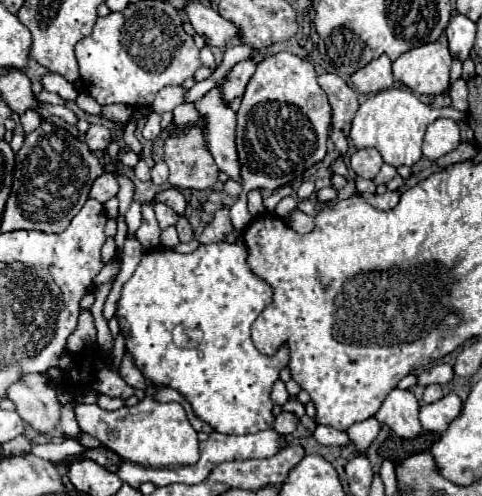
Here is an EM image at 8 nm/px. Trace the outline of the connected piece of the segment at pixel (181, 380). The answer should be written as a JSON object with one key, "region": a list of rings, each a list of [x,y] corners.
{"region":[[[210,243],[200,245],[190,255],[170,249],[146,251],[136,273],[122,287],[116,315],[120,321],[128,321],[126,331],[132,335],[128,337],[128,351],[148,381],[156,387],[172,387],[180,391],[192,405],[194,413],[214,431],[248,435],[272,429],[272,385],[290,359],[286,345],[268,357],[262,355],[250,339],[250,325],[270,301],[272,287],[248,267],[248,249],[244,243]]]}

